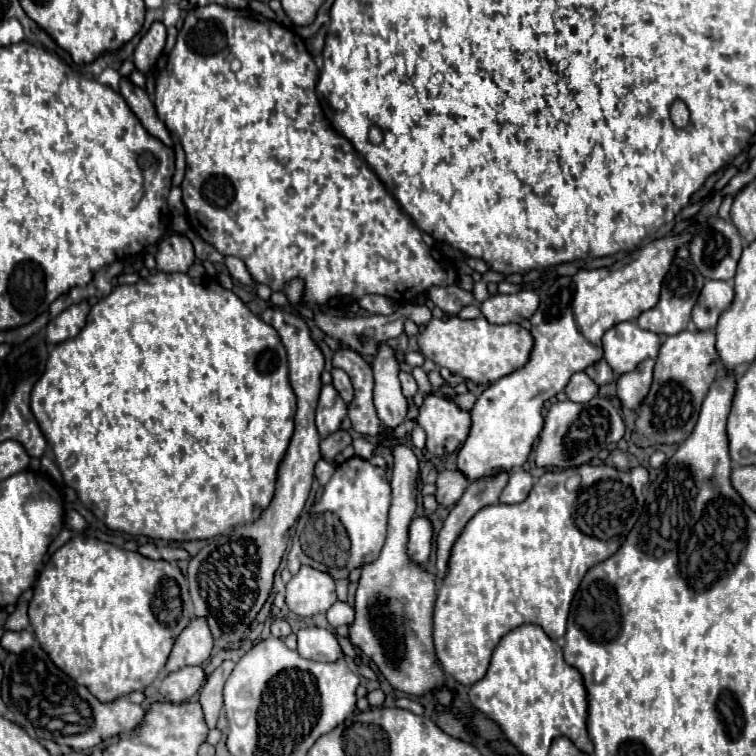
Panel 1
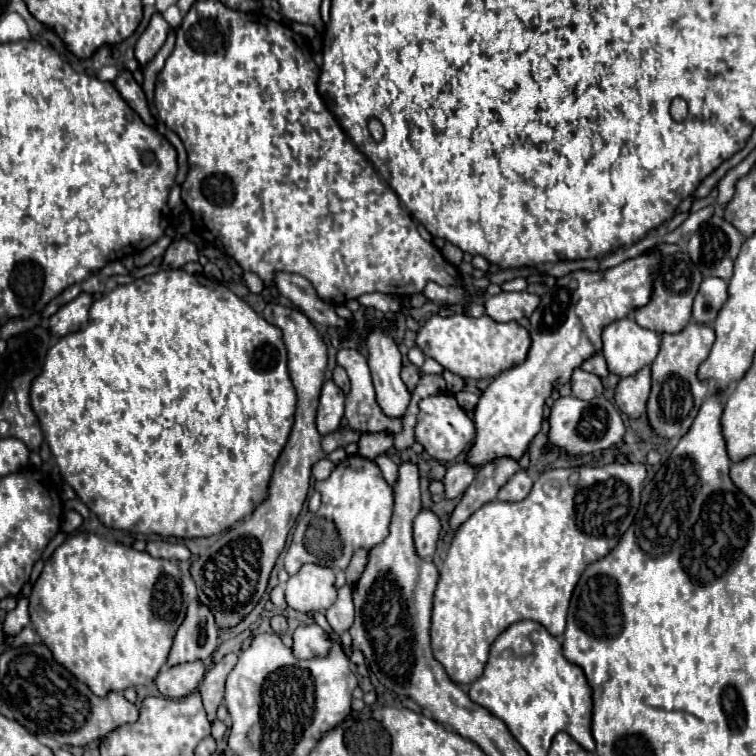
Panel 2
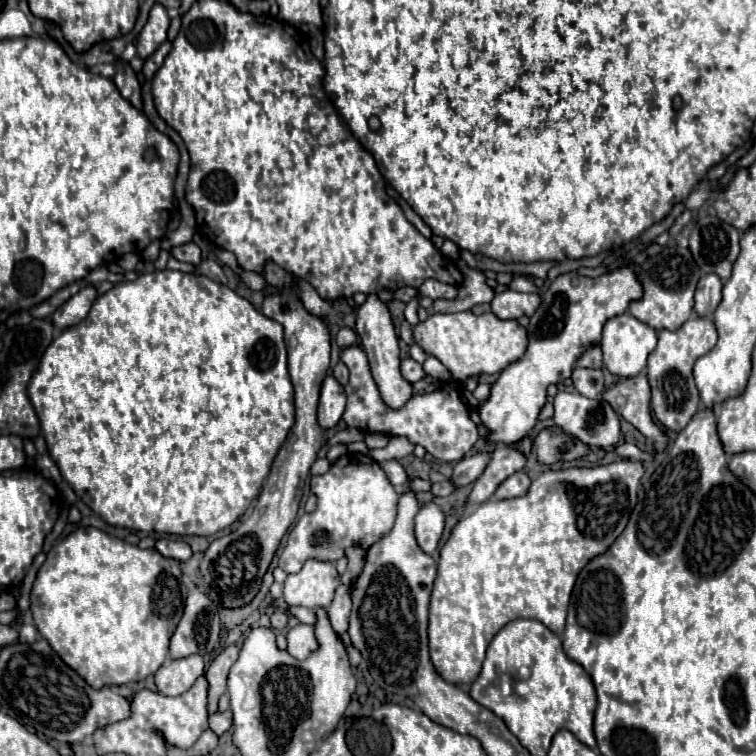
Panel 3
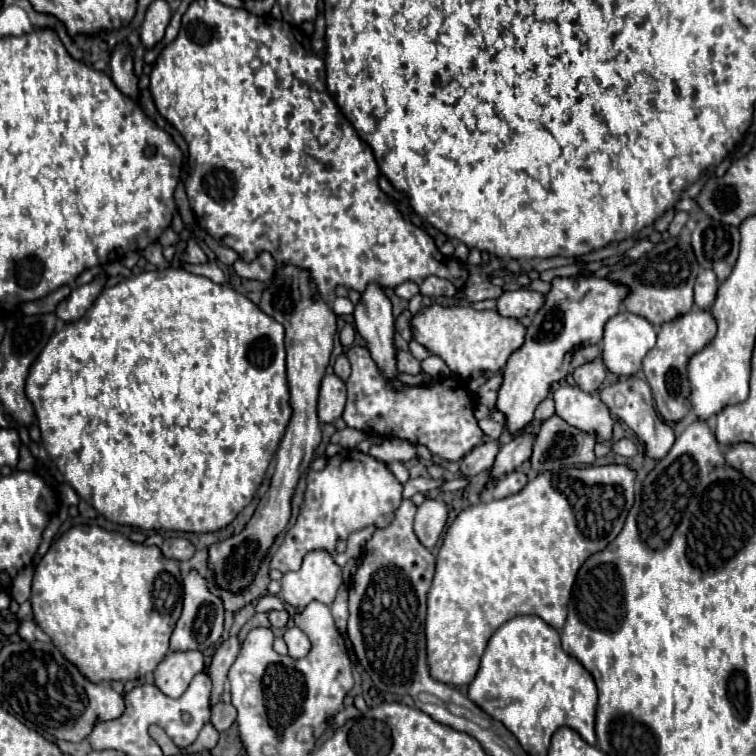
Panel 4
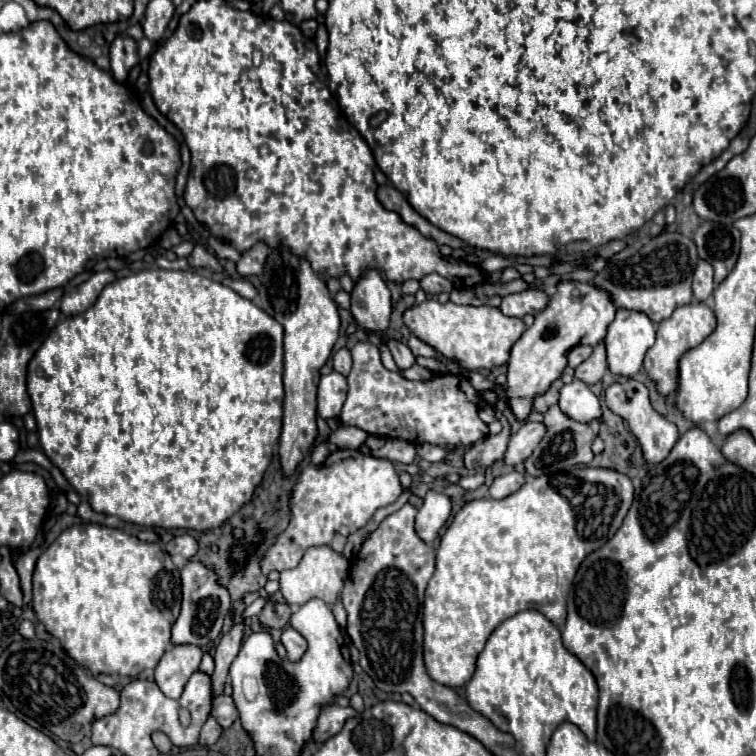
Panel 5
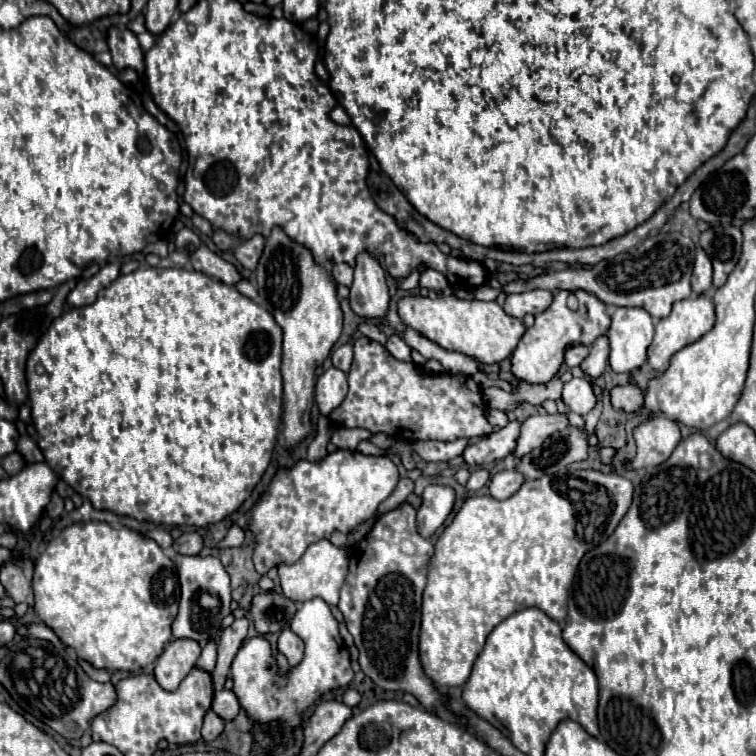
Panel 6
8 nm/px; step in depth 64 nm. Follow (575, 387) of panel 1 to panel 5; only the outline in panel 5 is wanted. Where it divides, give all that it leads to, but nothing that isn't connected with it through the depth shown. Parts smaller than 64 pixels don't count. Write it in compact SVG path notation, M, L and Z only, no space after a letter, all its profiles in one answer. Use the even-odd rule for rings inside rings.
M598 344L594 348L594 354L574 370L574 378L578 378L584 384L592 386L592 384L602 380L606 370L608 370L608 366L606 366L606 350L604 350L604 344Z

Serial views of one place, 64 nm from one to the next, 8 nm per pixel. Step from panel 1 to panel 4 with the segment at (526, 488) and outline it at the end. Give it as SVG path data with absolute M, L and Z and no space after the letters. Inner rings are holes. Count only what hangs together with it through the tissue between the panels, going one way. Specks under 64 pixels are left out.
M510 472L506 478L500 478L492 490L494 498L508 498L512 494L518 494L528 484L528 478L524 472Z

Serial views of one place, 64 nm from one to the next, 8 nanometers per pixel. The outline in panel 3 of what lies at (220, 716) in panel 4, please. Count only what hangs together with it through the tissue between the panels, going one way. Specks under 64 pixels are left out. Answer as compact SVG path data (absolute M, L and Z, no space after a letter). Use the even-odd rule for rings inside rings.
M230 710L224 712L224 714L212 714L210 716L210 730L216 736L222 736L230 726L232 726L232 714L230 714Z

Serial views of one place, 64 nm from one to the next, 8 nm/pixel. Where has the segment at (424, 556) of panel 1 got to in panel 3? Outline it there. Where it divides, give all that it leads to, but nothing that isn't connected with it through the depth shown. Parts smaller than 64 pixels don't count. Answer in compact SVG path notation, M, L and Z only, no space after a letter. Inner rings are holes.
M430 502L430 504L424 504L420 508L420 512L416 514L416 540L418 540L418 546L422 548L422 552L426 554L432 554L442 538L442 530L444 530L444 514L442 510Z

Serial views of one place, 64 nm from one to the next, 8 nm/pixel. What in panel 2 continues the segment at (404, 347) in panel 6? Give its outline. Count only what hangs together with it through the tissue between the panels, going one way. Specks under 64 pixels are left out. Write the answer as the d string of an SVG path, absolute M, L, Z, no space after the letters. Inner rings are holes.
M404 366L402 368L402 382L406 384L406 388L408 388L408 392L414 392L414 388L416 388L416 384L418 384L418 368L416 366Z

